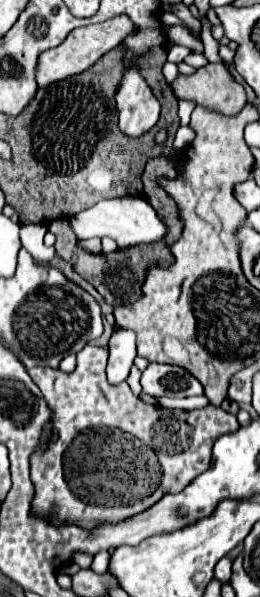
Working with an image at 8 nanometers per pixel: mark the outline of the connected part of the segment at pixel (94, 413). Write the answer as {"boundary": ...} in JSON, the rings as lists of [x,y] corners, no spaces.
{"boundary":[[[86,346],[78,352],[78,366],[72,374],[54,368],[28,370],[52,410],[52,420],[44,426],[40,446],[30,458],[34,512],[56,512],[54,524],[82,524],[82,528],[94,528],[98,524],[118,524],[118,520],[128,520],[130,516],[144,512],[144,508],[154,506],[162,496],[182,492],[196,476],[206,472],[216,438],[240,428],[234,414],[212,404],[190,412],[160,410],[144,404],[132,394],[126,382],[116,386],[108,384],[106,358],[106,350]]]}

